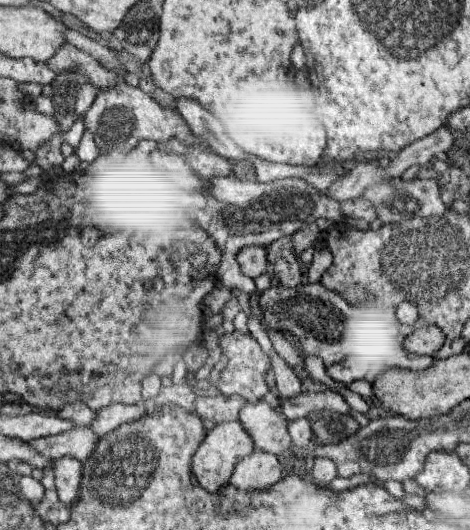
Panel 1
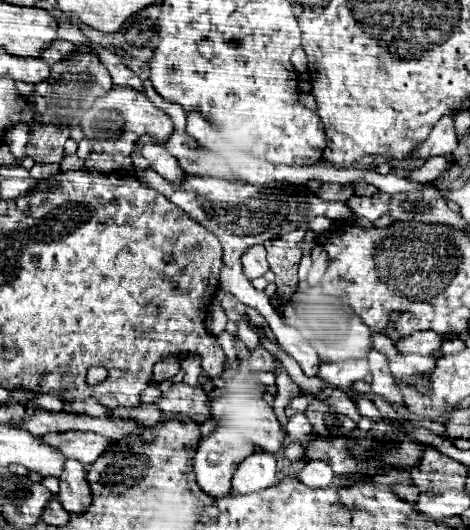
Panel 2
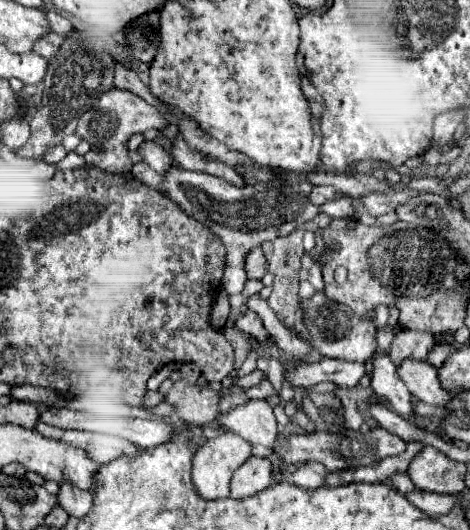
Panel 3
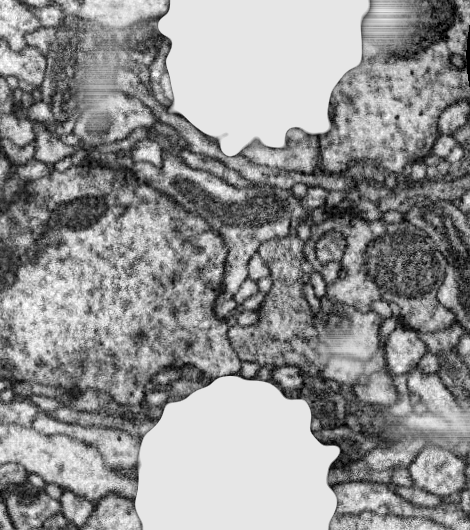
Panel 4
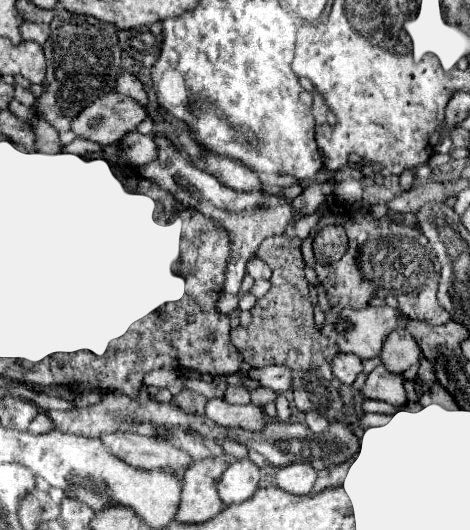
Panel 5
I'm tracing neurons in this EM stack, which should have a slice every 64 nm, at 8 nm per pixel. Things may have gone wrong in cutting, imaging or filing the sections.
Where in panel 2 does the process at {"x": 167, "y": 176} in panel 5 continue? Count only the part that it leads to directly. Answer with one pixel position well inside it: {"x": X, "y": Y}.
{"x": 240, "y": 214}

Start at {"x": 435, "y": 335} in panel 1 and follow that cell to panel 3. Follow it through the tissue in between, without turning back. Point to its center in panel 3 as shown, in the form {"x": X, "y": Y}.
{"x": 406, "y": 345}

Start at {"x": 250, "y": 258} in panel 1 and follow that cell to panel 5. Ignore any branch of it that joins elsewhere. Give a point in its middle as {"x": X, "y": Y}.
{"x": 257, "y": 269}

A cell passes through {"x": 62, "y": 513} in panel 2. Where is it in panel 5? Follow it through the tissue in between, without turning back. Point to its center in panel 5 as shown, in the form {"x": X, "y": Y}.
{"x": 55, "y": 528}

